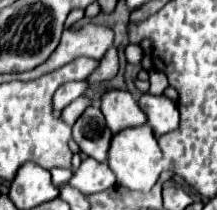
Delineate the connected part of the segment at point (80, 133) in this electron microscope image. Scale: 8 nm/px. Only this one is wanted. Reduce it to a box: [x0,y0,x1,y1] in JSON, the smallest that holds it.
[72,105,112,161]

